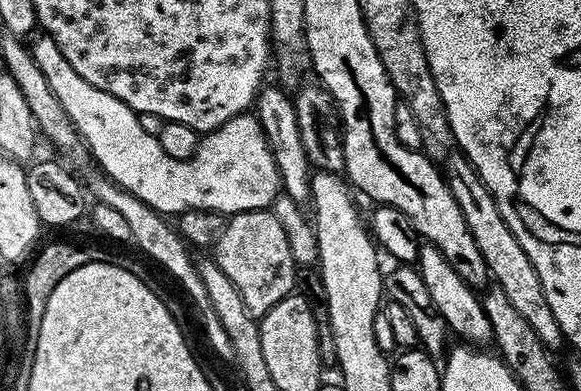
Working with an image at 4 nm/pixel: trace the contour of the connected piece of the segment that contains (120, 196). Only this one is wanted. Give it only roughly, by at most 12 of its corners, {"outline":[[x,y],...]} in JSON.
{"outline":[[108,177],[91,187],[131,228],[131,240],[193,298],[209,347],[231,341],[176,226]]}

